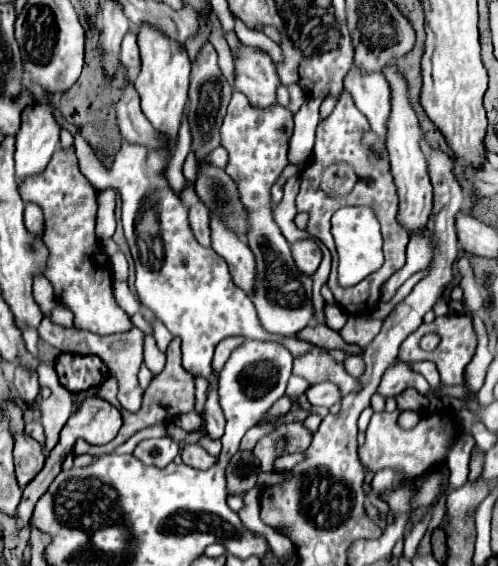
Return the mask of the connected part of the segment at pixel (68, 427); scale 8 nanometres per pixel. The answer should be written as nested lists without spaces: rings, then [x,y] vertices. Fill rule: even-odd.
[[[87,395],[81,405],[77,407],[77,411],[69,417],[69,421],[65,423],[63,431],[61,431],[61,437],[59,437],[59,443],[57,447],[49,453],[47,461],[45,461],[45,467],[41,469],[41,473],[37,473],[37,477],[23,489],[23,497],[21,497],[21,503],[17,507],[17,519],[29,527],[29,517],[33,515],[33,505],[39,501],[41,493],[45,493],[45,489],[49,489],[49,485],[53,483],[55,475],[61,471],[61,465],[65,461],[65,457],[71,453],[73,445],[77,439],[85,439],[85,441],[91,441],[91,445],[105,445],[109,443],[111,439],[115,439],[115,435],[119,433],[121,429],[121,413],[119,409],[115,409],[113,405],[109,405],[109,401],[97,397],[97,395]]]

